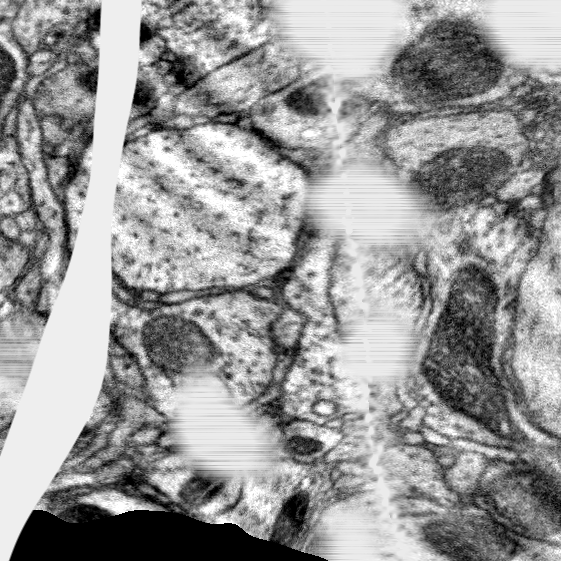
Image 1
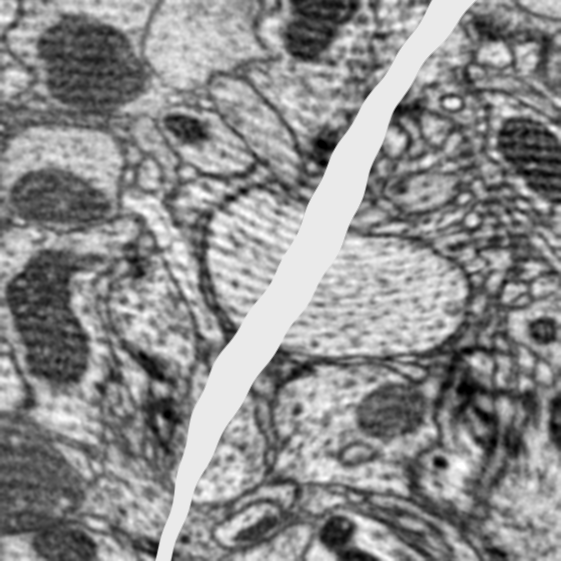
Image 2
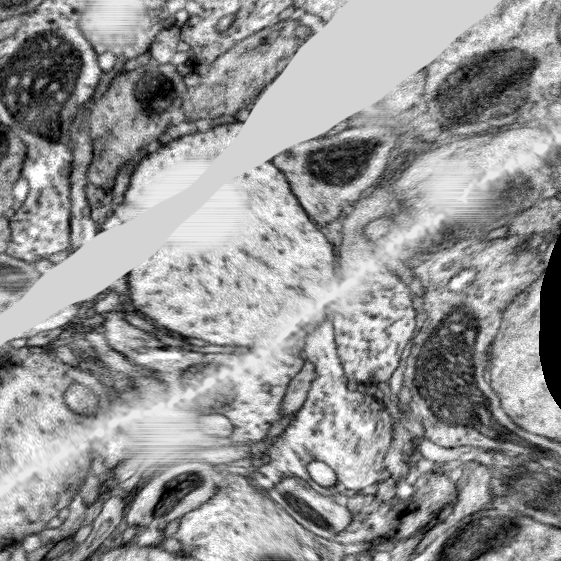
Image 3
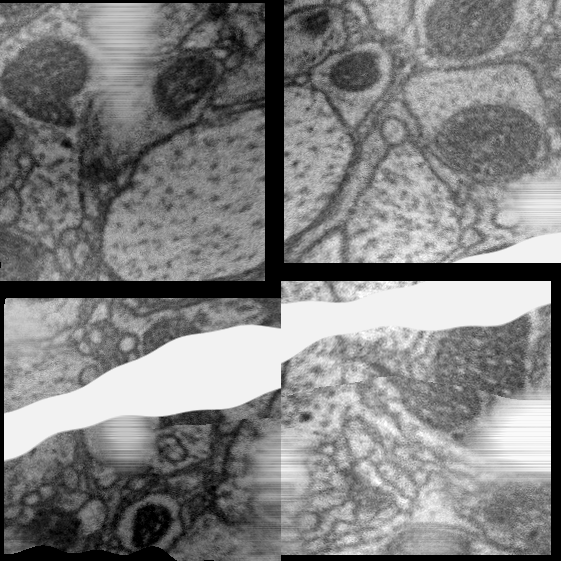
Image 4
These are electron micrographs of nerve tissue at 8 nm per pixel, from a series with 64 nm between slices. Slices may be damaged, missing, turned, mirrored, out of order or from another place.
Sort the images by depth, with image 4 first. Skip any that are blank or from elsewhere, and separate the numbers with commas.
4, 3, 1, 2

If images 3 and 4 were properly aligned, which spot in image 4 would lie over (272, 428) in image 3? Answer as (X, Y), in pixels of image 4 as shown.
(223, 443)

